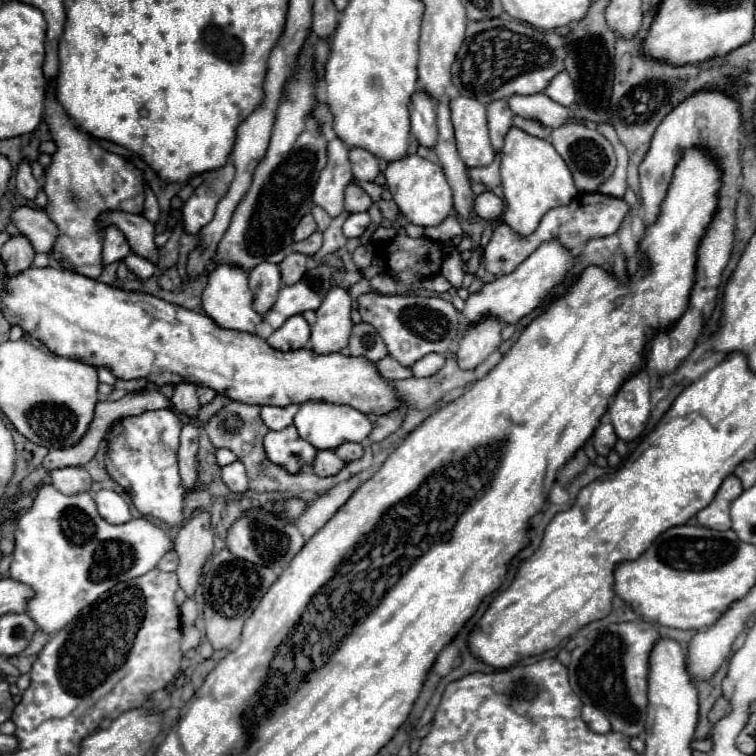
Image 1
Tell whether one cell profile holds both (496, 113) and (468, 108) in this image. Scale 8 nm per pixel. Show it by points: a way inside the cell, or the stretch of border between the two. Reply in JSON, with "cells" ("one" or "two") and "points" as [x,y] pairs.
{"cells":"two","points":[[486,106],[491,145],[497,153]]}

